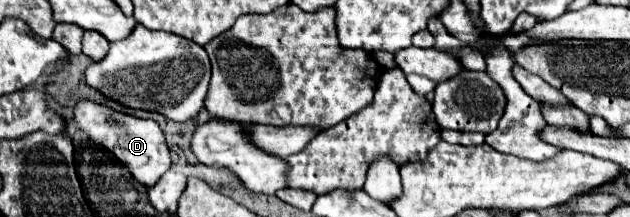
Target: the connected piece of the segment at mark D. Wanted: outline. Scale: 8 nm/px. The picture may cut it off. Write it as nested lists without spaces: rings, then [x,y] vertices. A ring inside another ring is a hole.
[[[79,101],[75,107],[75,121],[97,145],[109,149],[125,167],[129,167],[133,177],[147,187],[153,187],[161,179],[161,175],[171,167],[165,135],[159,129],[159,125],[151,119],[117,115],[109,123],[109,121],[105,121],[105,107],[103,105],[97,105],[91,101]],[[79,105],[91,105],[91,107],[79,107]]]

